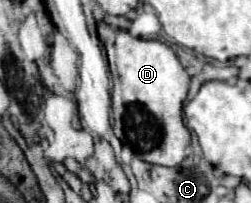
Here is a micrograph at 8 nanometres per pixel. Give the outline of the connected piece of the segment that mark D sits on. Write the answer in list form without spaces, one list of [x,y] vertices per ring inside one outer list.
[[[118,31],[114,39],[114,55],[116,55],[116,69],[118,69],[118,87],[114,89],[114,135],[122,141],[122,145],[128,145],[136,157],[140,157],[146,163],[164,165],[164,167],[176,167],[186,157],[186,147],[190,145],[190,131],[186,129],[182,121],[182,105],[188,95],[190,87],[190,75],[178,61],[176,53],[160,41],[144,41],[132,37],[128,31]]]

